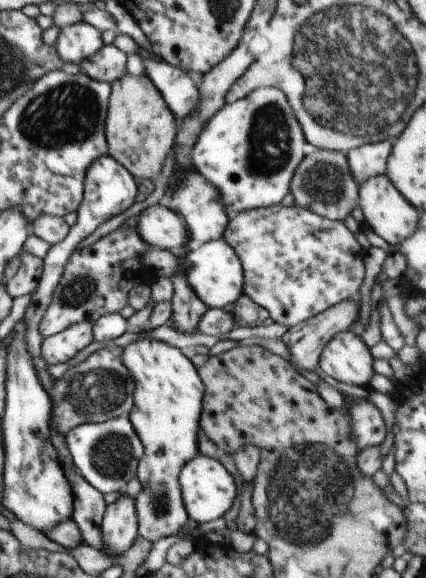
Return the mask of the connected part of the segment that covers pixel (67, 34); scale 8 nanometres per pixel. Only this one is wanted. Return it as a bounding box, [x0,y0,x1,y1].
[55,21,102,64]

